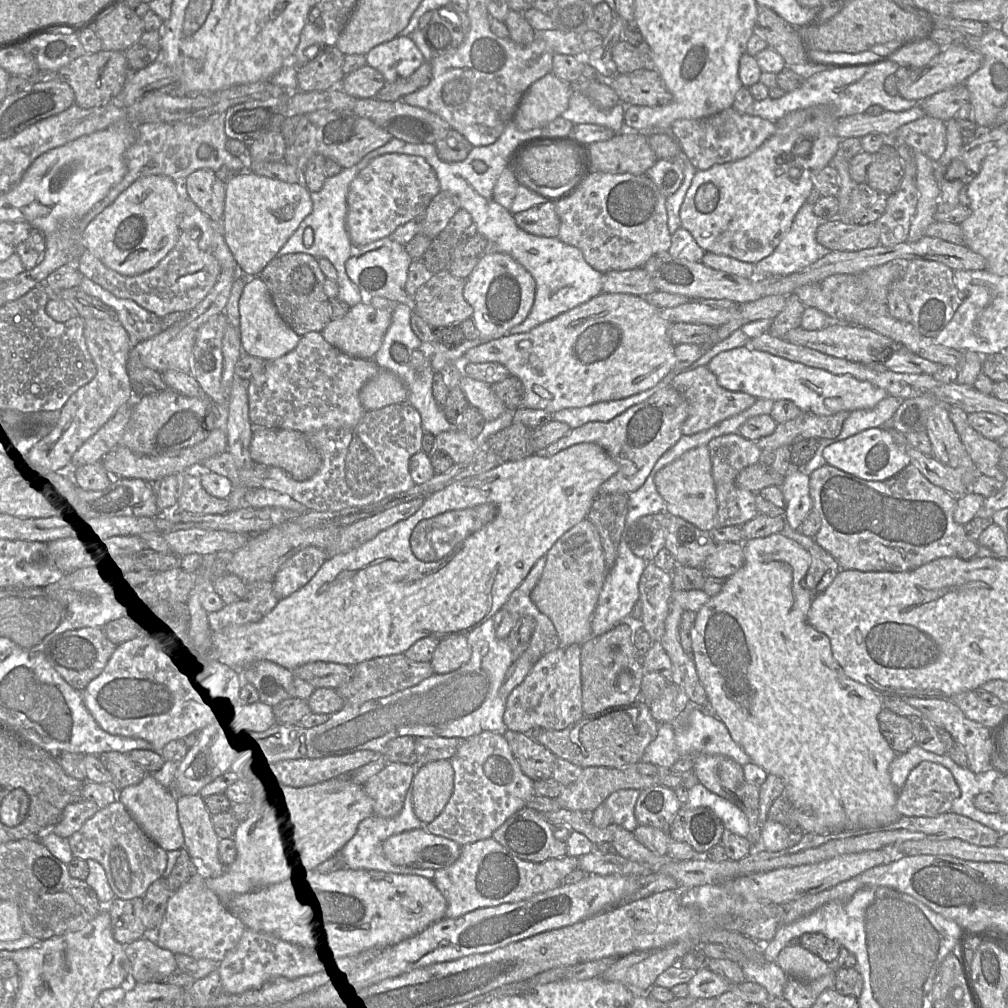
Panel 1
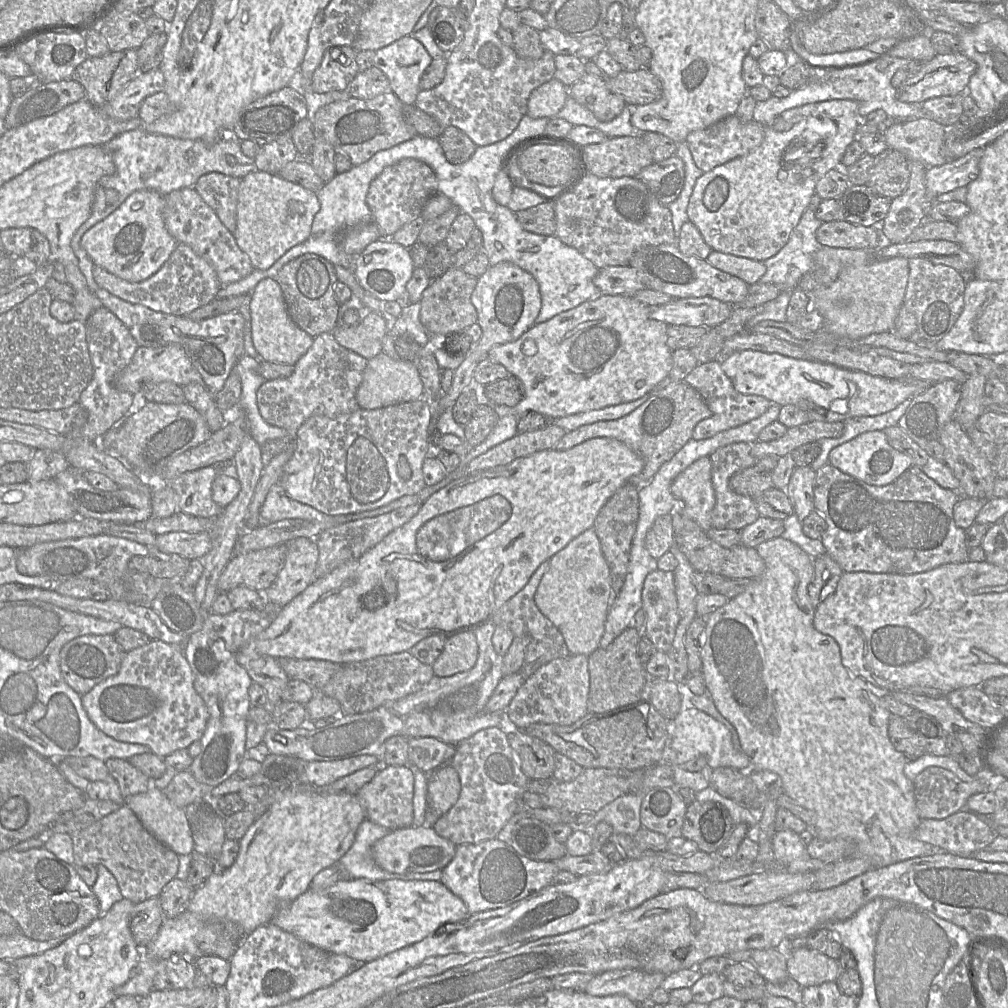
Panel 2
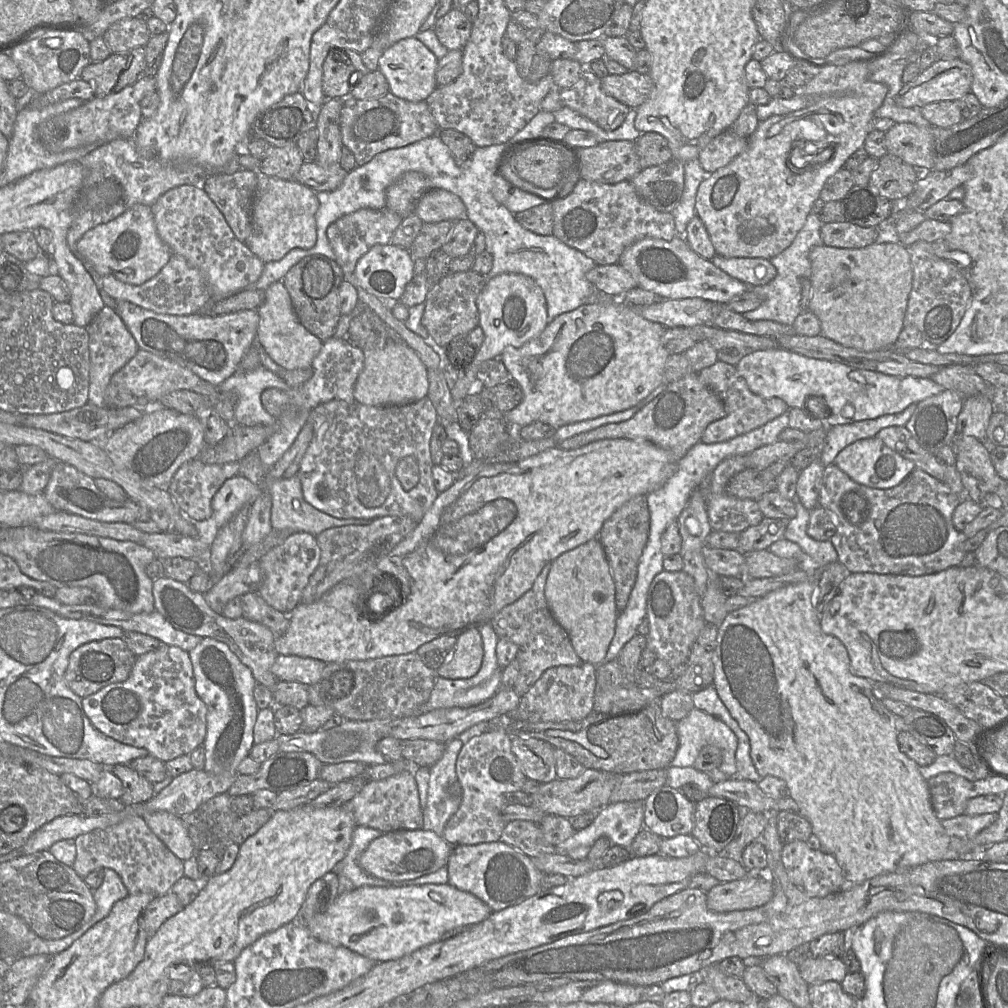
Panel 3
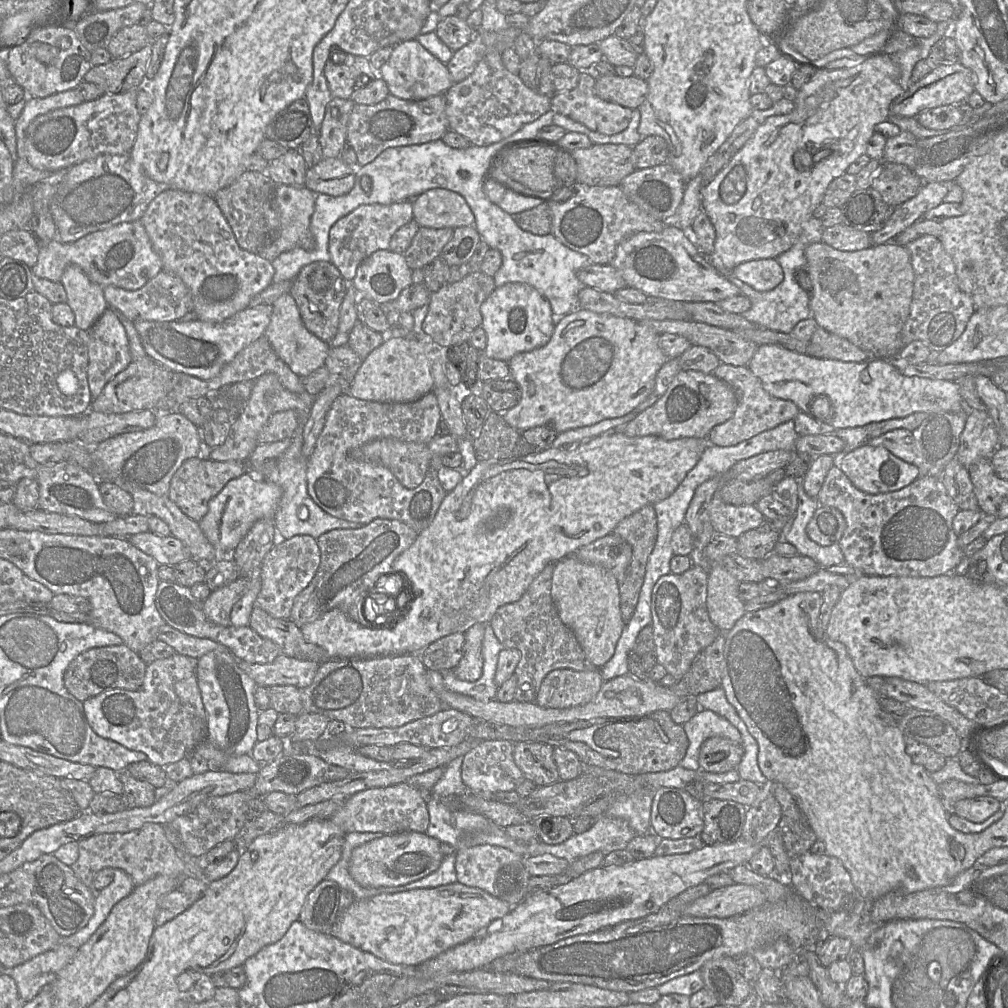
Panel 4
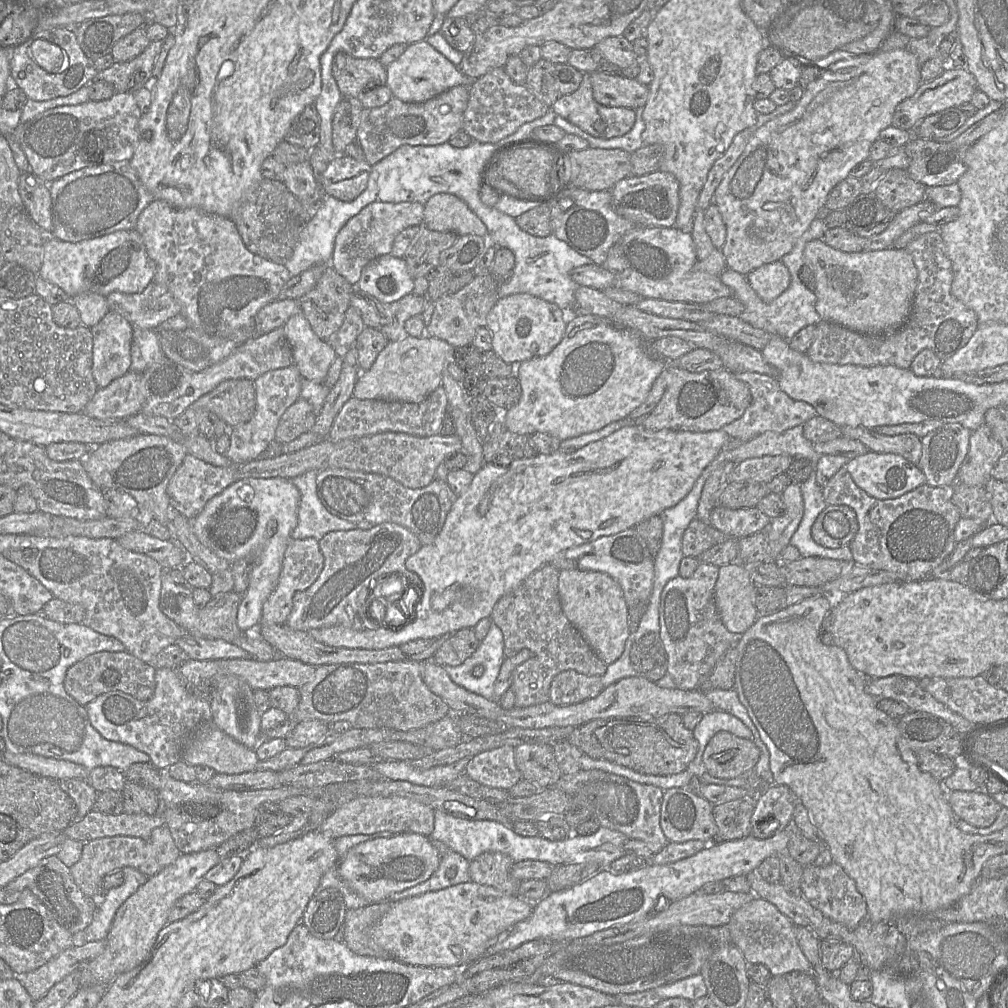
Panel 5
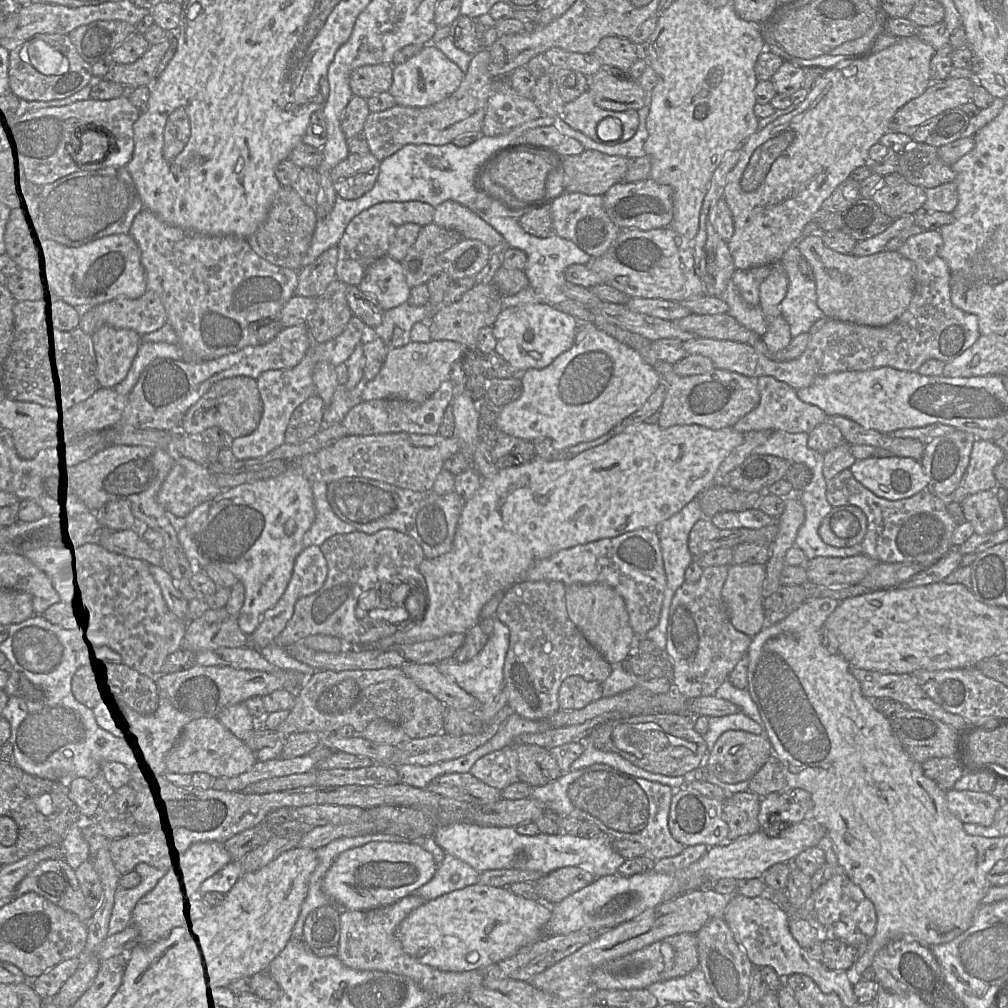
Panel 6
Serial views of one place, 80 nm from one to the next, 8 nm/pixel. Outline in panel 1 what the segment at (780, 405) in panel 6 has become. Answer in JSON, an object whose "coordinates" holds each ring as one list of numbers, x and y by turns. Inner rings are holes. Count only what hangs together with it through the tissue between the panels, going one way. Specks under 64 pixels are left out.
{"coordinates":[[705,365,670,375,670,386,676,389,689,405,688,417,682,426,684,435,706,431,716,424,750,408,757,400,754,396,727,390,720,386,716,376]]}

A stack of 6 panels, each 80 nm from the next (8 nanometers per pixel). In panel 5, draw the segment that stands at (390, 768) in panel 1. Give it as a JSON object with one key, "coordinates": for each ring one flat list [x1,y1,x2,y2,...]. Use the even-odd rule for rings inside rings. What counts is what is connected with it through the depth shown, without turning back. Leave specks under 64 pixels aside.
{"coordinates":[[360,796,339,804,337,809,328,815,319,830,331,838,350,835,370,835,377,832,416,833,429,837,434,829,434,810,415,800,399,797,366,797]]}

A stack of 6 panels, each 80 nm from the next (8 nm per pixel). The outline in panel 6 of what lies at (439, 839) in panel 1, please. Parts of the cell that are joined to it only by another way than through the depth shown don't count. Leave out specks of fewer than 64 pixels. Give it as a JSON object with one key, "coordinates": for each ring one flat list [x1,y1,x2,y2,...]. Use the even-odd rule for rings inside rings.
{"coordinates":[[369,842,340,854,324,878,324,891,343,910,384,907,410,895,429,882,438,864,431,853,413,843]]}

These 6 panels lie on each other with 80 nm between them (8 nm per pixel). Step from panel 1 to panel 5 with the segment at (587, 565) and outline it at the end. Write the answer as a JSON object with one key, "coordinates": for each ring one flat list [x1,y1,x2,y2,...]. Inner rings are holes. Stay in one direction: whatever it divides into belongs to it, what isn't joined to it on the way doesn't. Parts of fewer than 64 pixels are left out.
{"coordinates":[[561,570,558,594,562,610,571,624,580,632,597,657,610,665,623,653,630,635,628,608,618,582,602,572]]}

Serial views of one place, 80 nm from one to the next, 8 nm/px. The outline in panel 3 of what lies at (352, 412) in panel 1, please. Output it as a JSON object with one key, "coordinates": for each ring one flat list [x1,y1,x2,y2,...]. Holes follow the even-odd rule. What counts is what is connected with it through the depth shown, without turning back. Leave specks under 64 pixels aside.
{"coordinates":[[331,337,323,342,320,352,314,358,311,368,313,375,299,387,287,391,267,388,261,393,261,403,272,416,279,417,287,410,312,410,332,400,353,403,353,390,358,375,364,367,364,352,347,339]]}

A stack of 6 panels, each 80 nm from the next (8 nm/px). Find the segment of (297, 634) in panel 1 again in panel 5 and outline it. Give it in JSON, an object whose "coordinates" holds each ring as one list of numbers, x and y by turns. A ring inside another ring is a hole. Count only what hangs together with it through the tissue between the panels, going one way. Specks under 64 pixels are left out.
{"coordinates":[[630,424,613,432,609,436,591,442,573,452,557,451,553,454,537,454,531,458,519,459,507,466,493,463,483,463,481,468,474,474,473,480,468,488,453,503,448,512,445,523,432,544,422,545,421,548,411,555,405,562,408,570,416,573,422,580,422,588,419,598,410,611,410,620,400,627,379,627,375,630,353,630,343,626,330,626,309,630,309,634,318,642,333,647,360,648,360,649,384,649,398,646,417,639,432,639,443,635,451,635,454,632,473,628,481,619,491,616,495,604,506,594,516,589,527,577,549,564,559,553,579,545,595,541,603,536,610,536,621,531,633,528,637,523,654,515,660,515,665,509,678,504,693,488,696,480,703,470,715,459,715,457,728,447,731,441,729,435,722,429,708,432,673,431,663,429,650,431,641,424]]}

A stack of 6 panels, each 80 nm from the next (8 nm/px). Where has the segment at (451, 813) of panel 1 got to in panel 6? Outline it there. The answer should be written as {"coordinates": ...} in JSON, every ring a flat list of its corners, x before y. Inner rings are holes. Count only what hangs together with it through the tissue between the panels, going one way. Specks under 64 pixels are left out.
{"coordinates":[[508,746,482,756,473,764,469,773,500,791,520,781,515,746]]}

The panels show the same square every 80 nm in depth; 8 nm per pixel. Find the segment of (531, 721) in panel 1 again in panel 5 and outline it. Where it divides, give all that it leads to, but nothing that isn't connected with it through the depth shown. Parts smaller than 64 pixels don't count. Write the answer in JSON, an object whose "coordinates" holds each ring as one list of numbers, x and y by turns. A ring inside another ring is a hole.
{"coordinates":[[567,670,553,678,549,702,554,705,577,704,596,697,603,689,600,676,587,676]]}

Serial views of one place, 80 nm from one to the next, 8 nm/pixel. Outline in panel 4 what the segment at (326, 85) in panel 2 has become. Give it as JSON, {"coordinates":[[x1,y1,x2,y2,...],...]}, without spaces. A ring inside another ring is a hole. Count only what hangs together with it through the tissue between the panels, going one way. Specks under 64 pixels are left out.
{"coordinates":[[332,48,324,67,329,90,333,98,348,99,358,89,380,77,364,56]]}

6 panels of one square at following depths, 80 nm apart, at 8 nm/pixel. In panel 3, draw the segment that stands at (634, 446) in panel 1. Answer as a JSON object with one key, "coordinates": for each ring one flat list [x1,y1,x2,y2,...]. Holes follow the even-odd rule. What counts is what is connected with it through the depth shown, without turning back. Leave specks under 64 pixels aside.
{"coordinates":[[696,372,670,383,656,398,641,408,633,417,620,423,609,423,563,440,558,447,572,450,602,439,646,440,681,459,701,437,707,426,725,417,721,398,700,380]]}

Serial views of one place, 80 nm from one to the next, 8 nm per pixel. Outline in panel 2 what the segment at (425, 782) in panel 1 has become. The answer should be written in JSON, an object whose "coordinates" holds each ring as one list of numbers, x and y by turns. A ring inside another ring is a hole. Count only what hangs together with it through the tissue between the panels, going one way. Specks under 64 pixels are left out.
{"coordinates":[[446,763,428,773,428,809,441,817,457,802,461,791,459,775,455,768]]}

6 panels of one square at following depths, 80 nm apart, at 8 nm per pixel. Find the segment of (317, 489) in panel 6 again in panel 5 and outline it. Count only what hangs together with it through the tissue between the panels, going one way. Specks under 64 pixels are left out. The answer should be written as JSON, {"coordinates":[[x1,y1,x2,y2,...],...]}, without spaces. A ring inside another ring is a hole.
{"coordinates":[[308,471,292,480,300,493,298,523,291,533,292,539,314,538,320,541,333,531,355,530,358,526,331,514,317,495,316,471]]}

